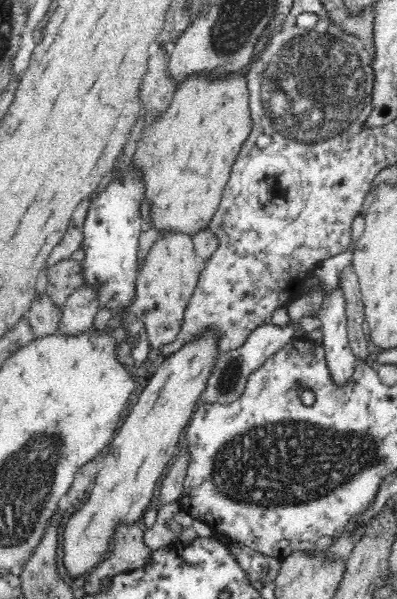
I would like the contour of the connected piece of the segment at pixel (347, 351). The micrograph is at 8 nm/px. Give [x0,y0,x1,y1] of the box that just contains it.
[318,290,360,387]

